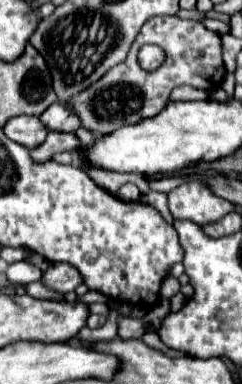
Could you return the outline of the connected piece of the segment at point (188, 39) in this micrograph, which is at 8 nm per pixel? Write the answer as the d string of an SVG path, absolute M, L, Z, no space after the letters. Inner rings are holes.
M154 16L146 20L136 36L128 58L122 64L110 68L98 82L90 84L80 94L72 96L66 104L80 118L82 128L94 136L106 136L118 128L138 124L144 118L152 118L168 104L170 92L176 86L190 84L200 90L214 90L224 78L220 36L204 28L202 22L182 20L178 16ZM144 44L158 44L166 52L166 62L156 72L146 72L138 66L138 50Z

